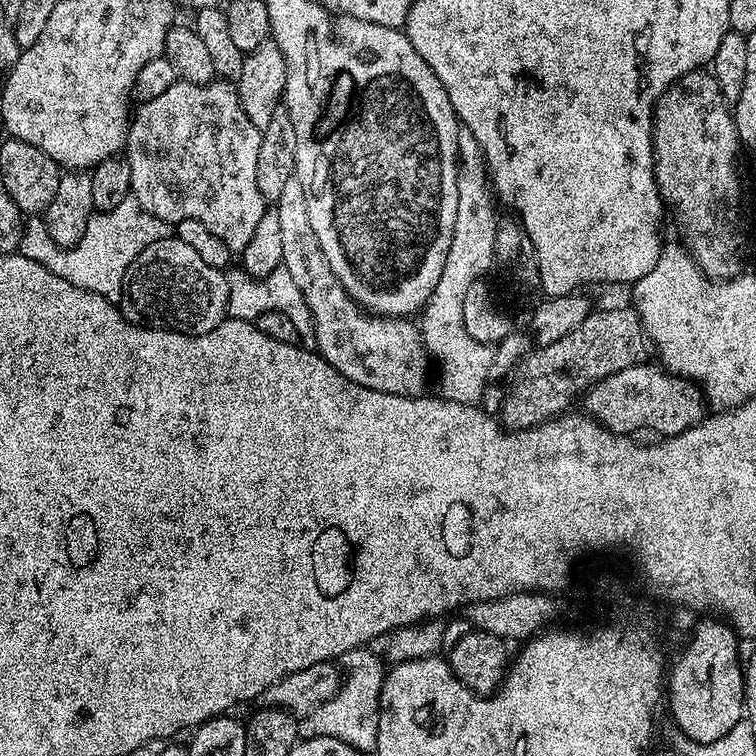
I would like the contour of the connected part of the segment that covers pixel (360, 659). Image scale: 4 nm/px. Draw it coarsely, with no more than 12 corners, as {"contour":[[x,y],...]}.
{"contour":[[344,653],[346,679],[303,717],[305,737],[376,750],[386,664]]}

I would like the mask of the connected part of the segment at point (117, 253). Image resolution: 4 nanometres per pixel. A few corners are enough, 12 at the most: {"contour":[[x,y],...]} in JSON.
{"contour":[[129,194],[59,248],[36,214],[19,255],[116,302],[124,275],[168,221]]}

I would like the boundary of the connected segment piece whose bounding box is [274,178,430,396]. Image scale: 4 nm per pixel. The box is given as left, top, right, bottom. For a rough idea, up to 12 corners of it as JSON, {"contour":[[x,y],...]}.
{"contour":[[306,190],[274,202],[282,266],[315,351],[370,390],[425,395],[430,357],[408,318],[371,315],[338,282]]}

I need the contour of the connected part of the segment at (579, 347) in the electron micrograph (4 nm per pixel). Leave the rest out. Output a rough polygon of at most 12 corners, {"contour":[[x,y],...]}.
{"contour":[[635,307],[592,310],[515,369],[505,414],[552,414],[649,363]]}

